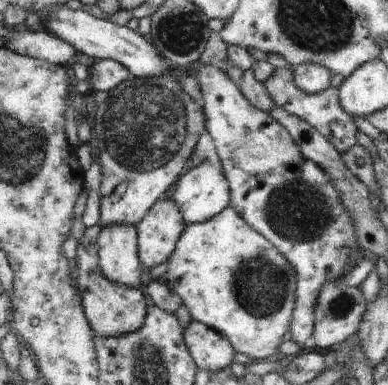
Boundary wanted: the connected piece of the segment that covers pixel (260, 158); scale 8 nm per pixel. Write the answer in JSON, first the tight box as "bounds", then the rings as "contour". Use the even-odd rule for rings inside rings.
{"bounds":[193,62,362,350],"contour":[[[198,62],[193,68],[200,87],[201,103],[206,120],[206,133],[210,135],[216,154],[222,164],[224,179],[230,190],[230,206],[254,230],[267,239],[283,258],[292,266],[295,273],[295,304],[292,310],[290,341],[305,350],[313,338],[313,305],[317,302],[321,287],[332,279],[346,274],[362,258],[362,249],[355,238],[354,228],[349,217],[340,205],[339,197],[328,179],[327,173],[300,155],[288,132],[279,126],[268,113],[257,110],[240,93],[238,83],[232,82],[226,72],[221,72],[212,64]]]}

